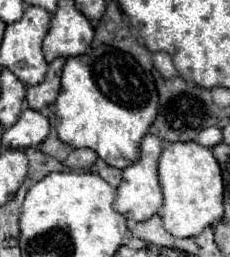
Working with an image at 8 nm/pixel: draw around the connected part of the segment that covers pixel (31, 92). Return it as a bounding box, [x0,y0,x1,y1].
[27,57,65,109]

